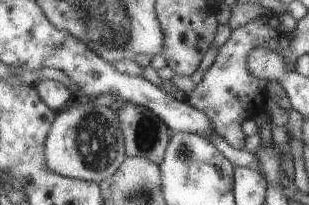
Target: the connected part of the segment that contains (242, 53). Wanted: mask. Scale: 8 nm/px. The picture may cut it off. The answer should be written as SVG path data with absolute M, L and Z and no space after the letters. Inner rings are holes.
M265 16L255 17L242 27L237 27L219 49L215 61L207 69L201 81L186 96L187 101L195 109L203 111L211 119L217 134L235 149L245 150L248 136L243 129L245 119L253 119L255 115L264 113L267 107L269 80L255 77L247 67L247 59L255 47L283 51L279 45L281 35L281 31L271 26Z

